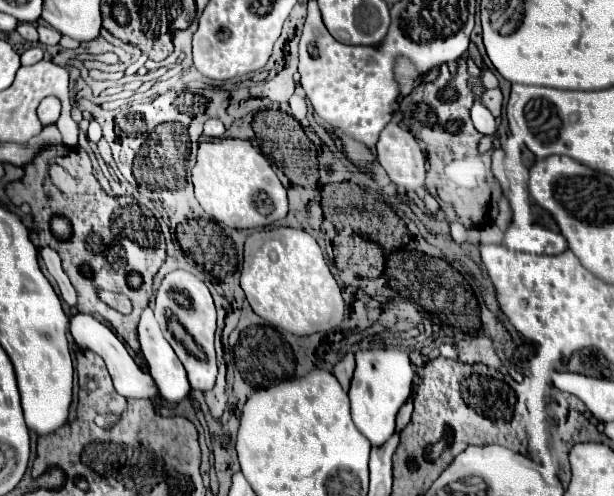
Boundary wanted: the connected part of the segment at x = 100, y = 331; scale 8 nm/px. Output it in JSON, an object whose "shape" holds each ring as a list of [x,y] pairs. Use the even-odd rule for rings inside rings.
{"shape":[[[90,315],[90,319],[82,319],[82,317],[80,317],[80,319],[76,319],[74,339],[76,339],[78,347],[96,351],[96,353],[106,361],[106,367],[108,367],[110,377],[112,377],[112,381],[114,381],[114,387],[116,387],[116,391],[118,391],[122,397],[144,397],[144,399],[152,399],[152,401],[160,399],[160,397],[158,397],[158,389],[156,389],[152,377],[150,377],[148,373],[144,373],[138,365],[134,365],[134,361],[132,361],[128,349],[124,347],[124,343],[114,335],[114,331],[112,331],[108,325],[96,321],[92,315]]]}

